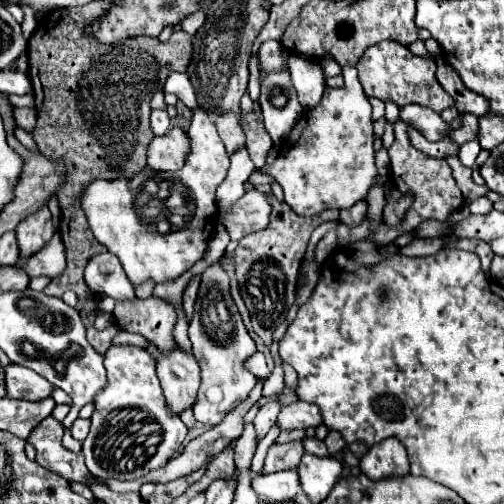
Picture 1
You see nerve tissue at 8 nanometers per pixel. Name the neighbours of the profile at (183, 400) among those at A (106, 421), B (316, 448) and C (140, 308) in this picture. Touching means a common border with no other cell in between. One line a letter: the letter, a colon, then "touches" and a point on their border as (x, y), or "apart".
A: touches (163, 393)
B: apart
C: touches (170, 352)

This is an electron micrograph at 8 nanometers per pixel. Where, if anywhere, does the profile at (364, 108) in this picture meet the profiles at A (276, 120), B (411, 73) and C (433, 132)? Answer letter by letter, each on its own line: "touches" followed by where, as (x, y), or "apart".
A: touches (292, 128)
B: touches (360, 82)
C: apart

